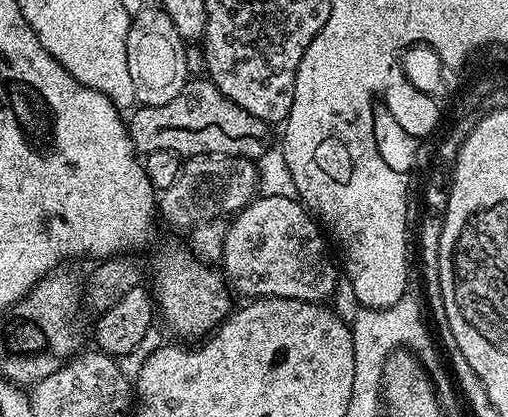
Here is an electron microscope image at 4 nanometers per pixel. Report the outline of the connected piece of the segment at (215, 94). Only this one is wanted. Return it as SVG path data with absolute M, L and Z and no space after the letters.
M188 79L187 85L165 106L139 106L130 113L127 132L136 153L169 150L180 158L197 155L231 155L257 158L265 154L272 129L237 106L210 79Z

